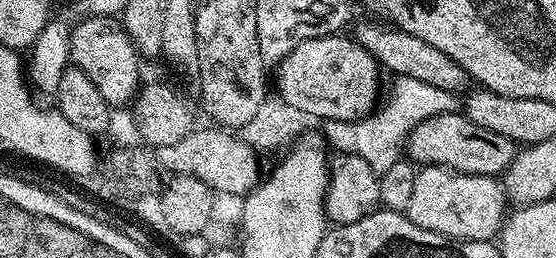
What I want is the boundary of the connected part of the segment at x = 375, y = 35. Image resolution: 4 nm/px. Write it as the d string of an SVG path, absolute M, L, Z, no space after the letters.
M381 23L359 24L355 38L359 45L363 45L363 49L367 49L367 53L371 53L371 57L377 59L386 72L393 71L394 76L415 77L415 81L424 81L427 85L435 85L435 89L447 89L454 93L464 92L470 86L469 74L459 65L455 65L455 61L451 61L447 53L439 53L439 49L427 45L427 41L419 41L419 37L411 37L411 33Z

